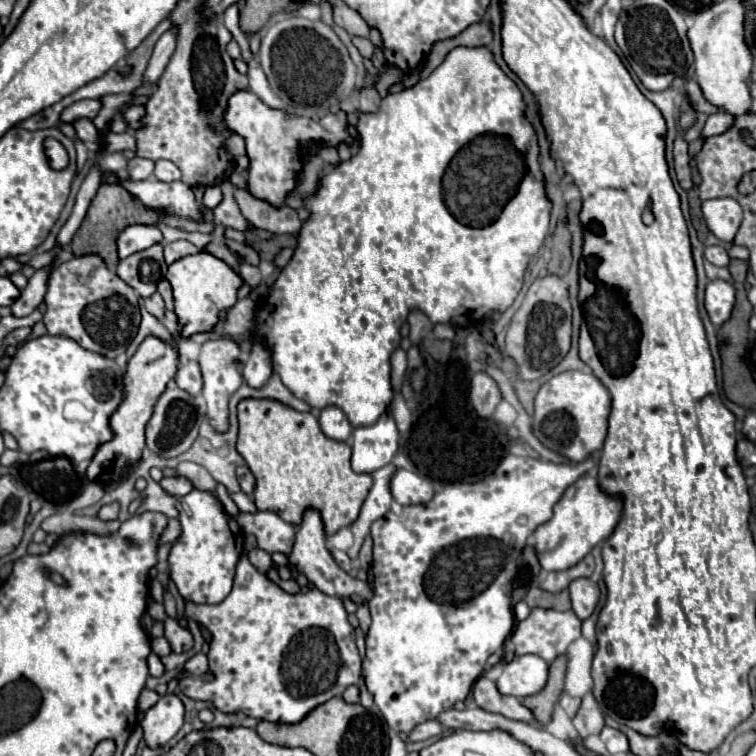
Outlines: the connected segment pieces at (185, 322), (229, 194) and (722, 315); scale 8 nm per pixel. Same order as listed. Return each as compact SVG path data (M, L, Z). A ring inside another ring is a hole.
M207 252L185 256L173 262L167 270L167 280L173 288L175 314L179 318L179 330L185 338L197 332L213 330L219 324L219 310L227 310L237 302L237 290L243 284L239 274L235 274L223 260L217 260Z
M223 182L221 184L221 188L225 190L225 198L223 198L223 202L213 210L213 214L215 214L215 224L223 224L223 226L229 226L229 228L235 228L235 230L239 230L239 232L253 232L253 224L249 224L245 218L243 218L243 214L241 214L241 210L239 210L239 206L237 206L237 202L235 202L235 188L231 186L231 182Z
M713 280L705 290L705 310L715 326L721 326L729 320L735 306L735 288L729 282Z

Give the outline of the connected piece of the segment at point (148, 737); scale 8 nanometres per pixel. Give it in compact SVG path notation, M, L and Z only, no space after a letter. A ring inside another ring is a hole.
M163 694L159 702L149 708L139 720L145 744L149 748L159 748L167 744L183 726L183 712L183 702L175 694Z

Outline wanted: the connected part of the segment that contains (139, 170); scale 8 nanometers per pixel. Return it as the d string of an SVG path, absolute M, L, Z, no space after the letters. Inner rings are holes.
M137 156L133 160L129 160L129 166L127 166L127 172L129 172L131 180L147 180L147 178L153 176L153 170L155 170L153 160L137 158Z

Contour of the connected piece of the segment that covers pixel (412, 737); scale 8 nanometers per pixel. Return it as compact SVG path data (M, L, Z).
M429 720L429 722L423 722L419 724L411 734L409 734L409 742L417 742L417 740L427 740L431 736L437 736L441 734L445 728L437 722L437 720Z

